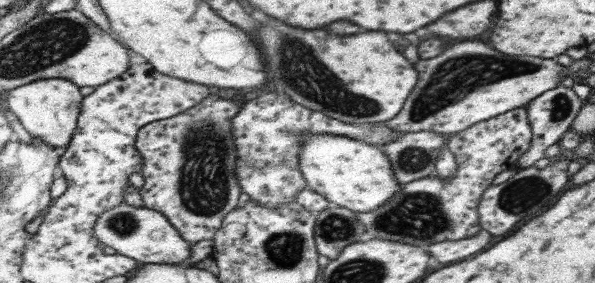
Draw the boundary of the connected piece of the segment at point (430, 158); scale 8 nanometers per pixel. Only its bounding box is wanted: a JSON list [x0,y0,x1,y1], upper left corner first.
[380,132,449,184]

